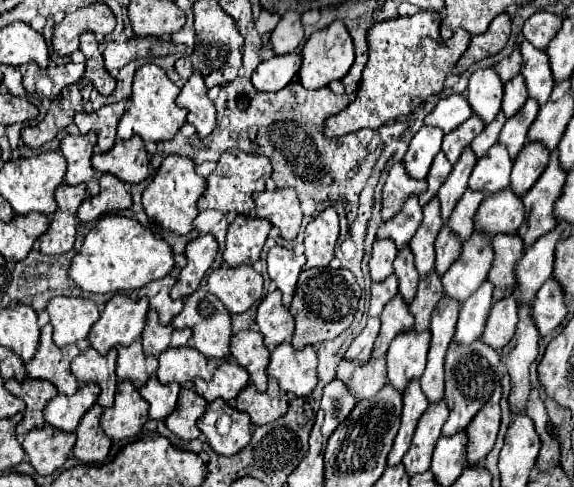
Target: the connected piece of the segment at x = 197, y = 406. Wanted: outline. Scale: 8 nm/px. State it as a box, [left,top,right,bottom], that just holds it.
[165,389,207,439]

